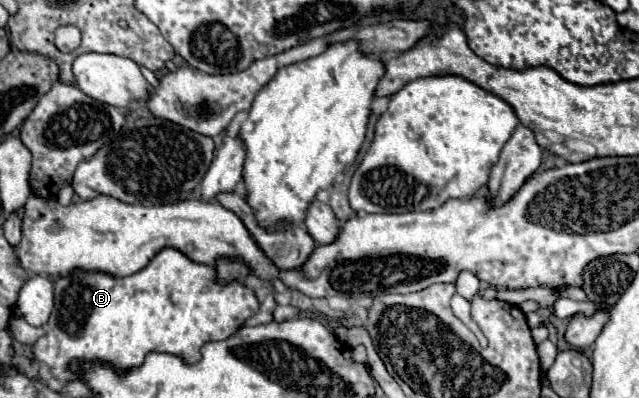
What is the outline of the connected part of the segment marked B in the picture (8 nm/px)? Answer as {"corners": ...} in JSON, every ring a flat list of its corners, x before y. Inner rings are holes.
{"corners":[[175,248,161,250,141,272,117,280,101,272,75,270,55,282,55,310,47,322,47,334,41,336,31,352,37,362,45,362,57,380,79,380,79,374,69,372,71,362,105,362,115,370,131,370,143,364,149,352,167,352,195,364,201,358,201,346,211,340,227,340,241,324,259,310,255,294,241,282,217,284,213,268,189,260]]}

